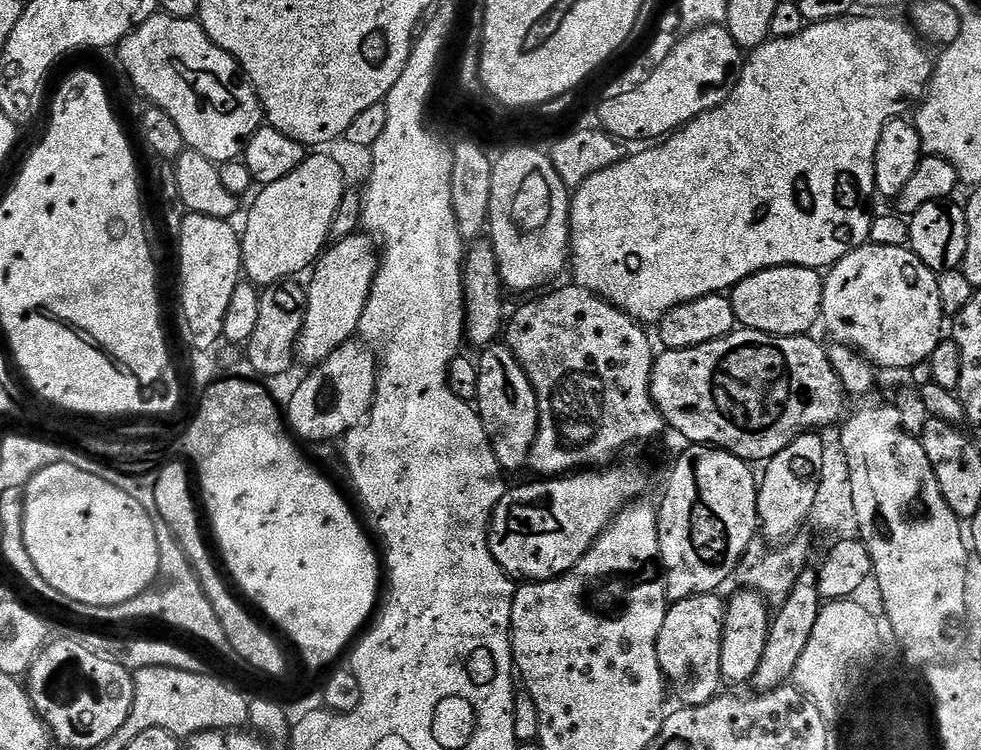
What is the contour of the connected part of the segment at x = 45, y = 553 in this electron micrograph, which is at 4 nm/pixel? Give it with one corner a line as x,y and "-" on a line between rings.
48,464
44,468
38,469
33,476
28,479
27,484
22,489
24,493
24,525
22,534
26,542
26,550
30,554
30,562
38,566
38,574
48,583
49,589
57,592
64,600
73,600
86,606
98,606
99,608
109,608
118,606
122,602
130,602
138,594
142,594
146,589
151,588
156,583
160,574
160,555
158,554
158,538
154,534
154,526
150,522
150,514
130,498
130,494
118,490
118,486
110,486
110,482
102,482
102,478
97,478
94,474
86,474
83,470
78,470
78,466
66,466
65,464

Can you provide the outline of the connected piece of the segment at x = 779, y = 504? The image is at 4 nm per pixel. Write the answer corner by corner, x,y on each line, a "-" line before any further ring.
806,432
794,438
786,450
763,465
764,476
762,472
758,480
758,528
765,541
787,542
803,529
800,527
804,523
809,523
826,455
824,440
820,436
823,435

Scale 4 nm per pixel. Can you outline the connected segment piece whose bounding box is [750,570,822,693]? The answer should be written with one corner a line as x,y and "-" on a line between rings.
806,570
798,582
794,582
794,590
790,590
790,598
778,609
775,609
768,626
766,650
762,650
762,662
758,662
758,670
752,675
750,684
757,693
772,692
775,688
783,688
791,681
794,670
798,666
798,658
802,658
802,650
806,650
806,642
810,642
810,634
814,634
814,622
818,622
818,614
822,607
820,581
817,573

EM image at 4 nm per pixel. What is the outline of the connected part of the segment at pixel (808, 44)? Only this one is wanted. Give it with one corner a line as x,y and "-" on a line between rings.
884,14
856,15
809,23
801,32
794,34
794,38
765,40
759,48
751,49
738,82
725,104
702,113
663,142
645,147
648,148
645,152
625,155
614,166
586,178
586,182
575,189
570,200
570,272
576,275
575,283
590,290
595,296
601,296
616,308
621,308
632,319
651,326
659,322
670,309
694,302
703,296
727,293
759,272
790,267
828,270
846,258
846,254
869,243
873,217
868,214
864,203
868,195
876,192
874,154
882,126
903,117
907,113
904,111
908,104
915,105
923,101
928,83
932,80
934,60
924,53
925,45
905,21
904,25
900,20
887,20

